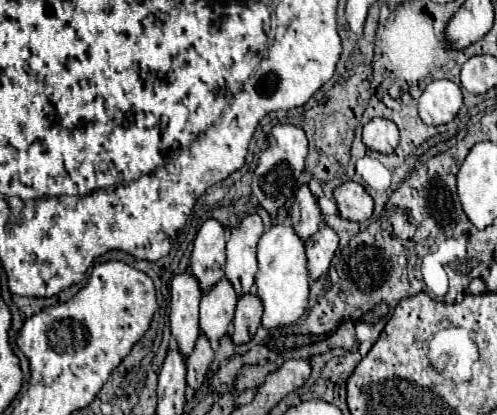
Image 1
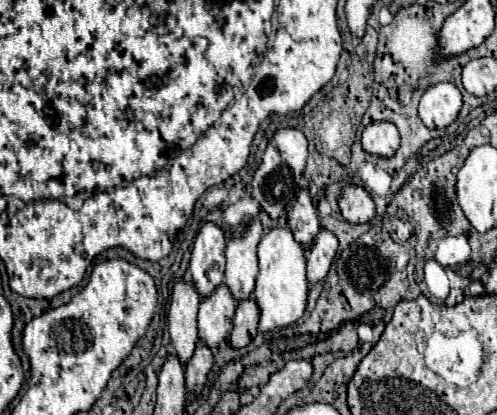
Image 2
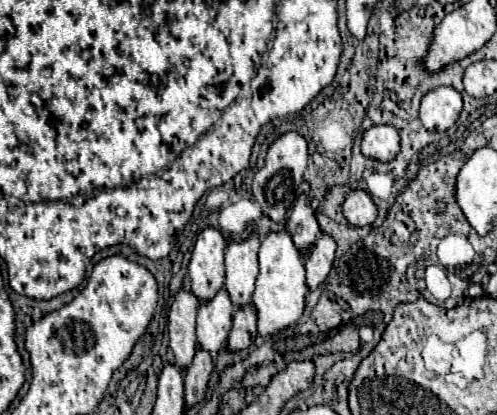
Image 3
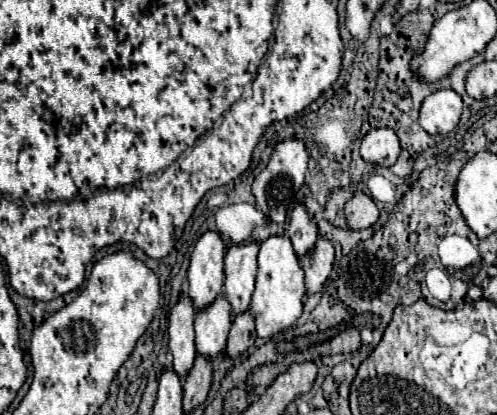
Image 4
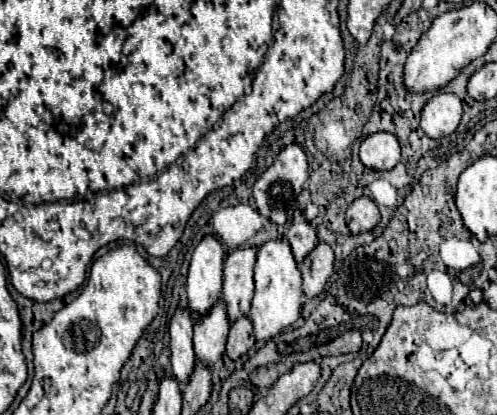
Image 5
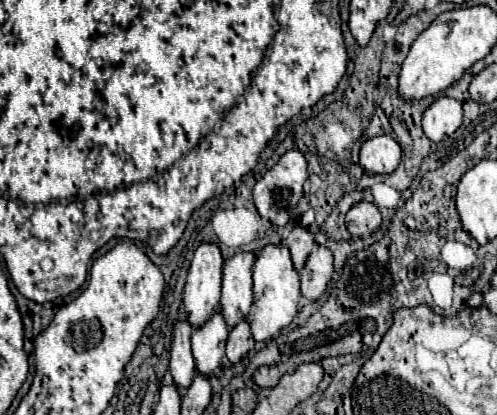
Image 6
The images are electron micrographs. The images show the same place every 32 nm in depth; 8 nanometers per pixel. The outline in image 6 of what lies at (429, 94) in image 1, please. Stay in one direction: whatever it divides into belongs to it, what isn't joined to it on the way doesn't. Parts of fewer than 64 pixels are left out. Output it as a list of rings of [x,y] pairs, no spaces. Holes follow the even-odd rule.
[[[440,96],[436,98],[422,116],[422,128],[426,136],[434,142],[454,134],[462,124],[462,104],[456,98]]]

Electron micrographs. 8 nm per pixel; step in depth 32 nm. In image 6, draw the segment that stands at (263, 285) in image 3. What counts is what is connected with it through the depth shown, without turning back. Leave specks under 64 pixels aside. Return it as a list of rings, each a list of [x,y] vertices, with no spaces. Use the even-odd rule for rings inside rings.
[[[266,244],[254,264],[254,302],[250,314],[246,316],[252,326],[254,340],[270,340],[286,328],[298,314],[300,298],[300,276],[294,268],[290,250],[284,244]]]

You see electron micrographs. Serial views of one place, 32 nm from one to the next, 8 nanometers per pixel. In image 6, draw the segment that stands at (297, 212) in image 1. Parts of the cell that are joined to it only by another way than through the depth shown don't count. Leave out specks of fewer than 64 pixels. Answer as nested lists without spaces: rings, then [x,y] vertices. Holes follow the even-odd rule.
[[[296,222],[286,238],[286,246],[290,248],[292,262],[296,264],[296,270],[300,270],[304,266],[304,260],[308,258],[312,248],[316,246],[314,232],[308,226],[302,226],[300,222]]]

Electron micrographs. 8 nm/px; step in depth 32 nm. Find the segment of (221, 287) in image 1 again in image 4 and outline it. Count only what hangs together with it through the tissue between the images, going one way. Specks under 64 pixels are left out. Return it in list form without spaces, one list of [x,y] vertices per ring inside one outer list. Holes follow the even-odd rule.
[[[222,294],[210,306],[196,312],[196,352],[218,358],[226,350],[226,338],[232,326],[232,308],[228,298]]]

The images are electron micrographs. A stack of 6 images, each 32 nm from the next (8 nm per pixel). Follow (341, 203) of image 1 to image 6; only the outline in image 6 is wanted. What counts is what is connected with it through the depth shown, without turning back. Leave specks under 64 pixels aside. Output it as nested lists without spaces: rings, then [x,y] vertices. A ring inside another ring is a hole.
[[[368,200],[356,202],[346,214],[346,228],[352,236],[370,236],[380,226],[380,222],[382,216],[378,208]]]

